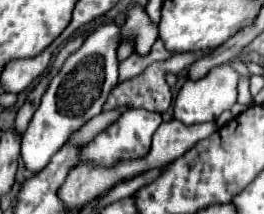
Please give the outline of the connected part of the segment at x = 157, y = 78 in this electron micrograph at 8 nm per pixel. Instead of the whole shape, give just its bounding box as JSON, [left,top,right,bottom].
[103,51,209,113]

